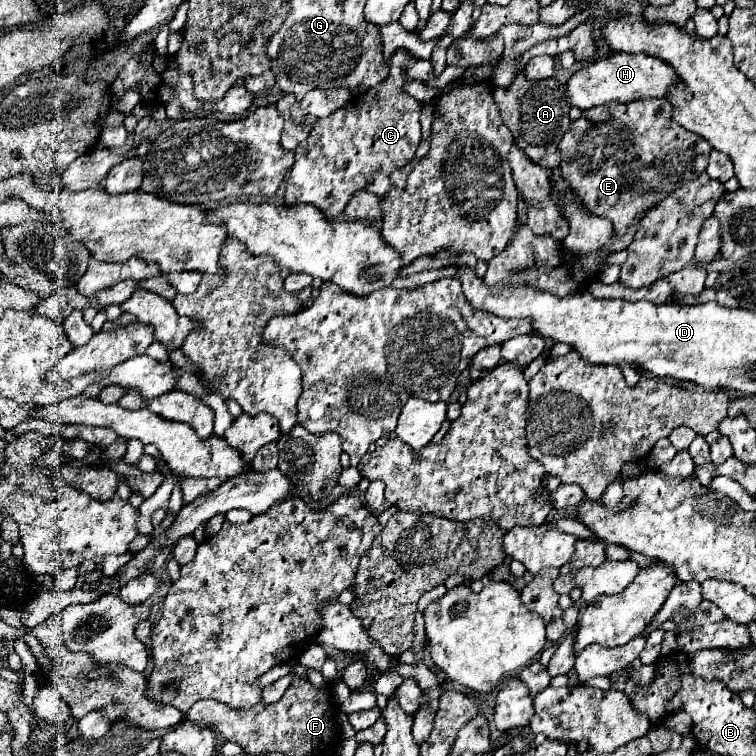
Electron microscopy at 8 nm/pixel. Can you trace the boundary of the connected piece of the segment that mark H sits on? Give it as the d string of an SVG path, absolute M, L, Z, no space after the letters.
M613 52L607 58L601 58L581 70L577 70L567 80L567 102L581 110L591 106L603 106L607 102L619 100L629 102L635 98L663 98L667 88L675 82L675 72L665 62L647 56L647 54L627 54L627 52Z

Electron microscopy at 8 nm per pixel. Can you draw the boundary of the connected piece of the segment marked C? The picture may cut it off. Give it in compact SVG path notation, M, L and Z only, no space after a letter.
M397 50L385 82L353 96L347 106L315 122L309 138L295 150L295 164L287 180L287 204L311 204L327 218L335 218L355 190L365 188L375 196L383 196L389 190L389 174L397 166L411 162L421 142L421 102L403 92L403 84L409 80L403 74L407 56L407 50Z

